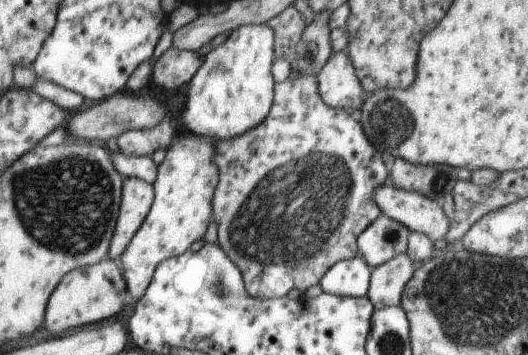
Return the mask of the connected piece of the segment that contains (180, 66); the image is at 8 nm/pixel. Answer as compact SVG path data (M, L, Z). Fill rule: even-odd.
M168 49L156 62L152 63L151 83L166 90L184 88L195 72L203 64L205 56L197 51L177 51Z

